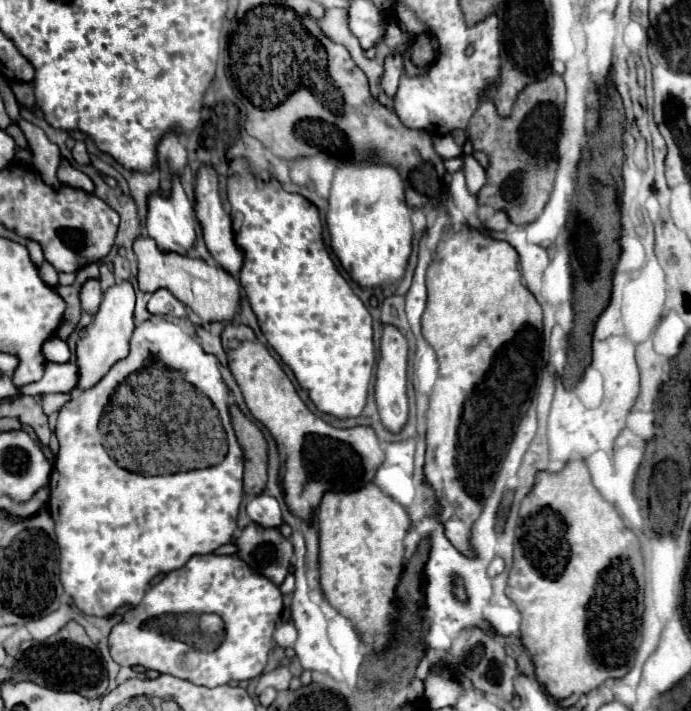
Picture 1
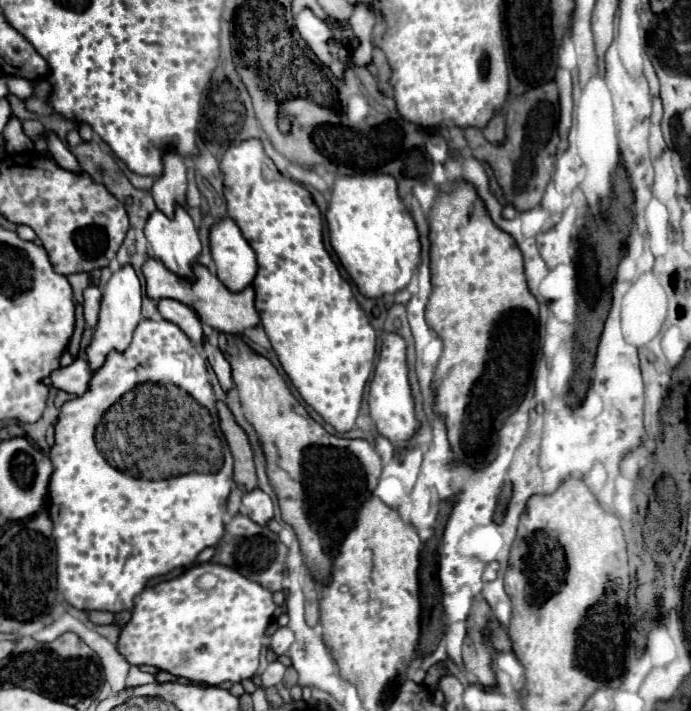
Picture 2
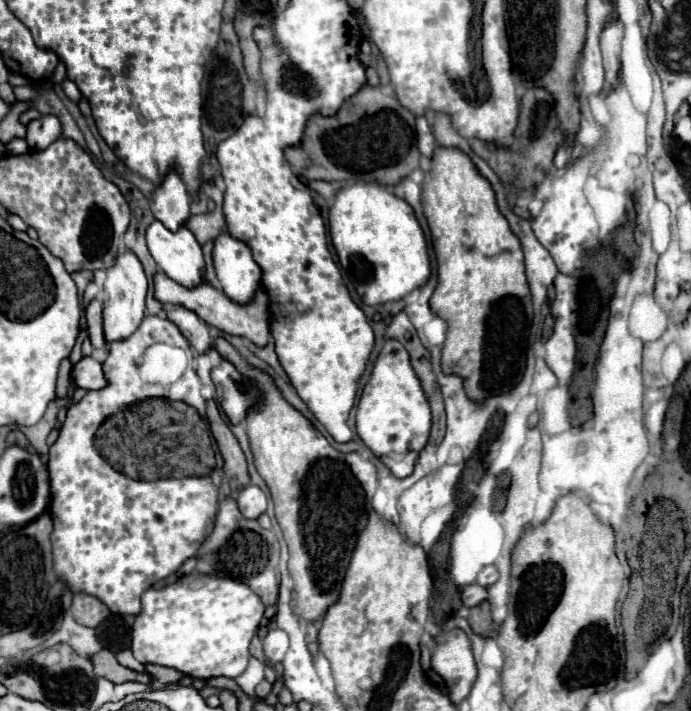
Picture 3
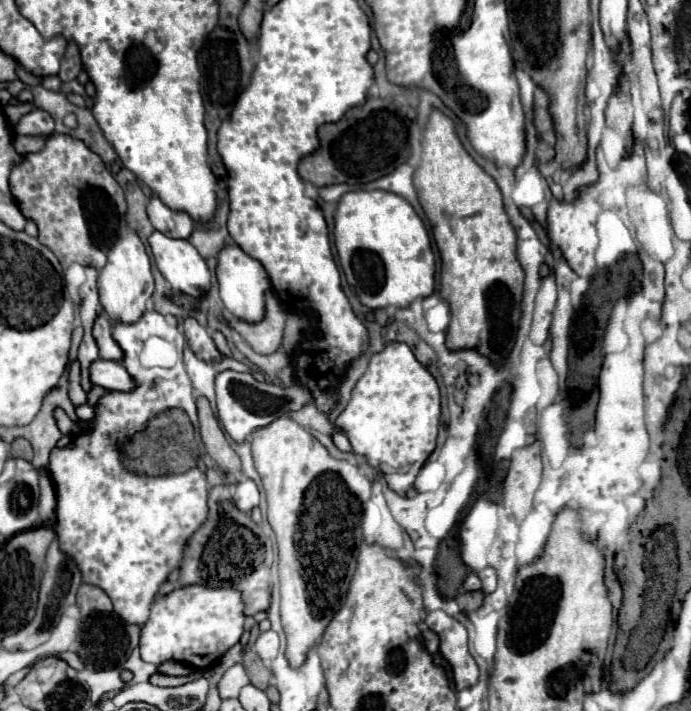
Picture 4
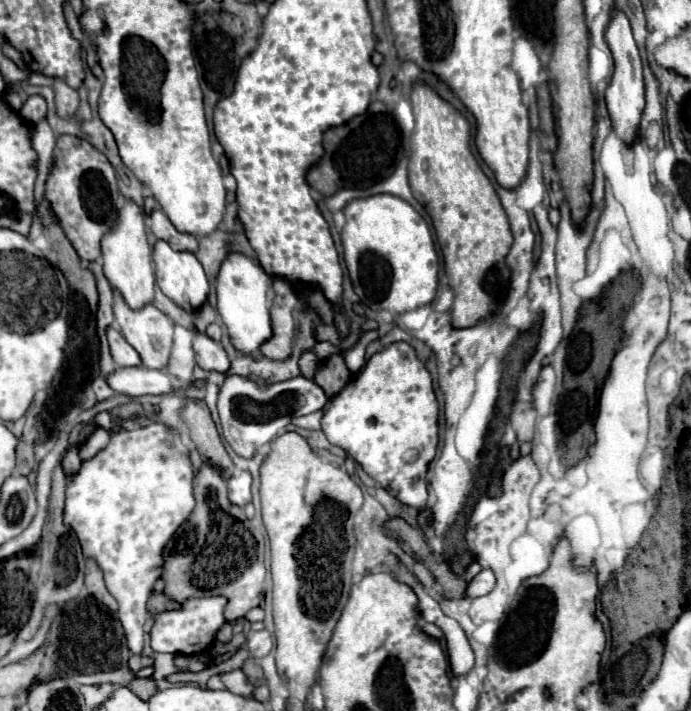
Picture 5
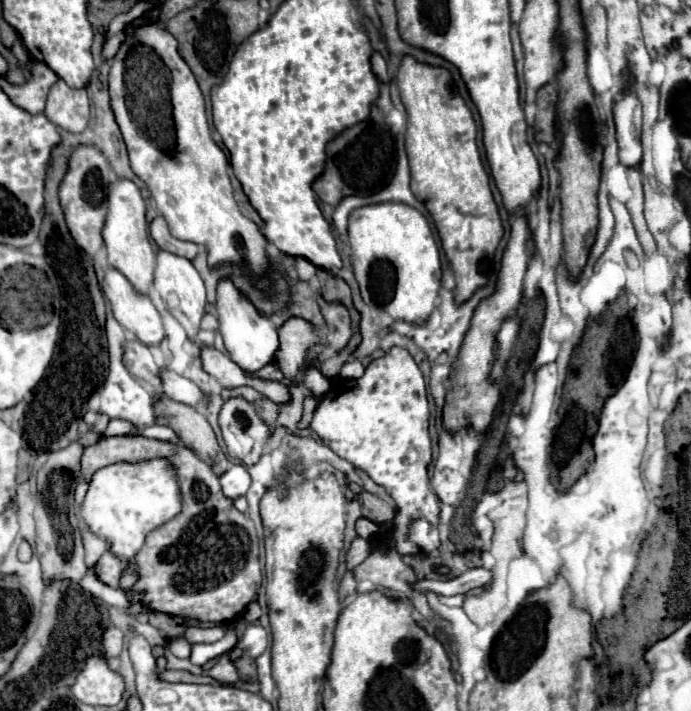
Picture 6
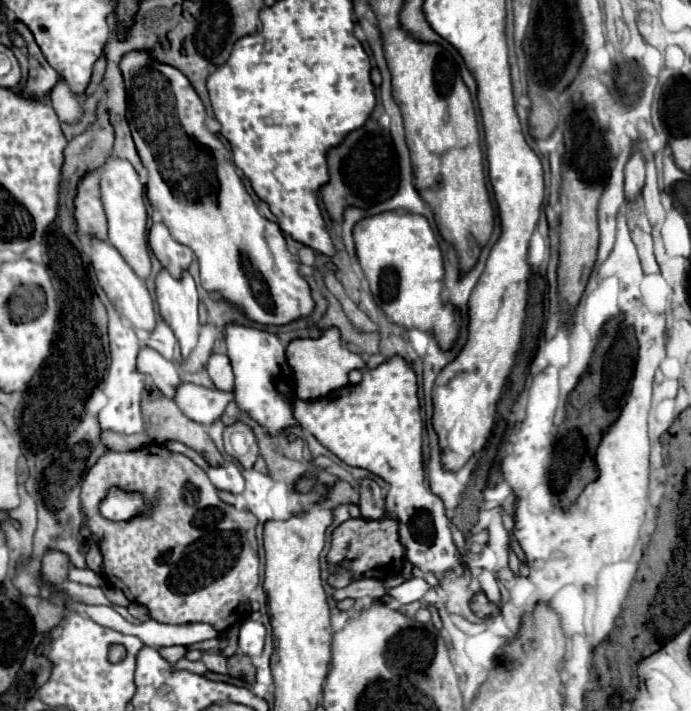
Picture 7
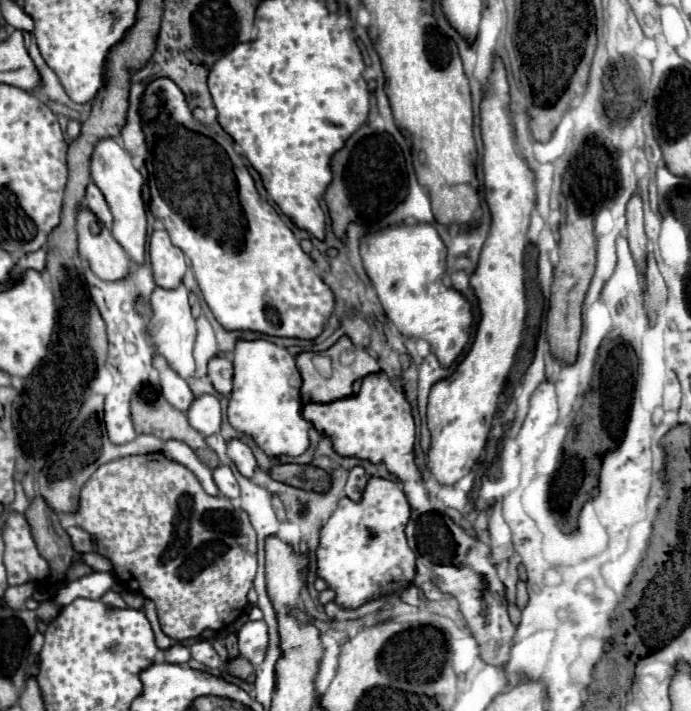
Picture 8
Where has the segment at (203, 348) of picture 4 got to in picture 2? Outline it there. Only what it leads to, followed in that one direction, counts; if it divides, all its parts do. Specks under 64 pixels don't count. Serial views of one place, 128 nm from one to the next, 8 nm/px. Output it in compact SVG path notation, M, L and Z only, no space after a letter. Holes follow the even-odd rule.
M164 298L164 300L158 302L158 310L160 310L160 314L162 314L166 320L174 322L176 326L180 326L182 332L184 332L194 344L202 344L202 342L204 342L200 318L198 318L198 314L196 314L190 306L182 304L182 302L178 302L178 300Z

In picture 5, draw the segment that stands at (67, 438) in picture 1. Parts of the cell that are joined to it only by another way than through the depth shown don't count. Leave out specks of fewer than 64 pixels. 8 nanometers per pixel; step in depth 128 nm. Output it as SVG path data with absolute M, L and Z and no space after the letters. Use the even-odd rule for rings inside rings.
M114 290L112 308L114 308L116 322L120 324L120 330L124 332L124 338L128 340L128 344L132 344L140 352L144 366L164 368L168 362L170 344L172 344L172 330L174 330L172 320L152 304L146 304L140 310L132 310L124 302L118 290ZM152 340L162 344L160 350L152 348ZM122 420L122 430L112 434L110 436L110 444L98 452L92 460L88 462L82 462L82 468L80 472L72 478L72 482L68 482L68 492L66 492L66 510L64 510L64 520L74 528L74 532L78 534L80 538L80 544L84 548L84 554L88 558L94 558L100 568L104 570L104 580L106 580L106 588L108 592L116 598L118 602L118 616L120 616L120 606L122 606L122 626L124 626L124 632L126 632L126 642L128 642L128 648L132 654L140 654L142 648L144 648L144 620L148 618L148 610L146 610L146 602L148 598L152 596L152 586L154 582L158 580L160 576L160 564L162 564L162 548L164 544L172 538L172 532L176 532L176 528L190 516L192 508L194 508L194 496L192 496L192 476L194 476L194 468L188 460L188 448L184 444L180 433L176 432L174 428L170 426L164 426L164 424L158 424L158 422L150 422L150 420Z

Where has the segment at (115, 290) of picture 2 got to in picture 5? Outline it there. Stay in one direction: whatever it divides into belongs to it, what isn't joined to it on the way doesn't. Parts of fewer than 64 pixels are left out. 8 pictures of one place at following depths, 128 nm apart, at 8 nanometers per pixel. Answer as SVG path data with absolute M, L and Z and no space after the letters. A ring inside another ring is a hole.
M124 200L118 210L116 226L102 238L102 266L114 290L120 290L130 308L142 308L154 298L154 268L152 252L144 230L144 212L132 200Z

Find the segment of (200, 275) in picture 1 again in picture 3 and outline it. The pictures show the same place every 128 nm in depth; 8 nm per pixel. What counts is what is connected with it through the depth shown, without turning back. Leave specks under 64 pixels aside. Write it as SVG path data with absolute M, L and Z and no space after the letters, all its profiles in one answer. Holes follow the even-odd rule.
M158 272L154 276L154 296L156 300L160 300L162 304L176 304L176 306L184 306L192 312L196 312L206 324L210 326L216 326L220 328L222 332L228 332L228 334L234 334L234 336L244 336L248 338L250 342L254 342L256 346L266 346L270 342L270 300L268 300L268 294L264 288L260 288L254 296L254 300L246 306L240 306L236 302L232 302L230 298L224 296L224 292L212 288L210 284L200 284L196 288L184 288L180 284L176 284L174 280L170 280L168 276L164 276L164 272Z

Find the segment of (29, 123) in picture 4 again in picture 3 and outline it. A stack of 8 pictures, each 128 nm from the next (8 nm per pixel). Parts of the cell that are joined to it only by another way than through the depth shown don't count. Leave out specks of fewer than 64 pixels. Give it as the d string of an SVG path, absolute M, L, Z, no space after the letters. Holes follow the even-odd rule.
M52 114L48 116L40 116L36 120L32 120L26 132L26 142L32 150L44 150L48 148L48 144L52 144L54 140L60 138L62 128L60 128L60 120Z

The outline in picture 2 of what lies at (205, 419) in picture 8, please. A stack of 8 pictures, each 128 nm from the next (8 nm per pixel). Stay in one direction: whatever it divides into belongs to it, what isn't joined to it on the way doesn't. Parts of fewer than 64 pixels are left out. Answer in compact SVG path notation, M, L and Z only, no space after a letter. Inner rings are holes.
M76 358L70 366L56 370L46 384L52 384L58 390L70 392L70 394L84 394L88 390L88 382L92 378L92 370L84 358Z

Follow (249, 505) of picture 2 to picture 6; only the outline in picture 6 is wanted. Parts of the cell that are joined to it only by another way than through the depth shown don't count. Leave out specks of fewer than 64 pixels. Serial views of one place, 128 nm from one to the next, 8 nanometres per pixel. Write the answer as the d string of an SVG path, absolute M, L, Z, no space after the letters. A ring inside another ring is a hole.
M234 464L220 476L220 486L222 486L222 492L234 500L234 498L246 494L246 490L250 488L250 474L246 472L244 466Z

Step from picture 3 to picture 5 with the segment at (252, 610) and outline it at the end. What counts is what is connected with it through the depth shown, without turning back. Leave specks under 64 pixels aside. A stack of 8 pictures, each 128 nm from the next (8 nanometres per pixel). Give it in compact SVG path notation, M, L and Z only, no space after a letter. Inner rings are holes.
M198 598L184 602L182 610L172 612L160 612L156 614L156 624L152 626L150 638L154 652L170 652L170 654L200 654L206 652L212 646L212 640L216 638L218 628L226 622L224 620L224 598Z

